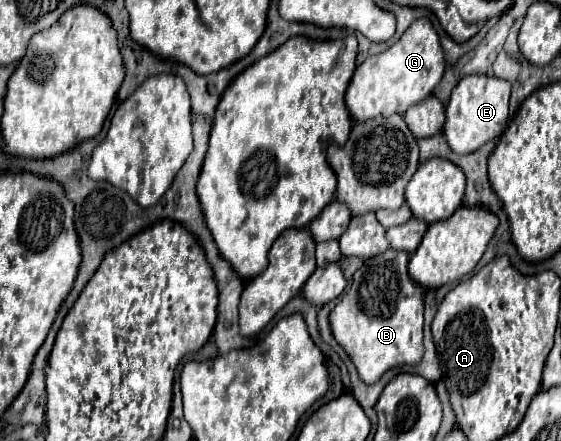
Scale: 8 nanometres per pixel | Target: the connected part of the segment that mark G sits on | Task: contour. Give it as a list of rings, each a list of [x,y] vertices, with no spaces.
[[[421,17],[393,43],[385,53],[365,59],[353,73],[345,93],[345,105],[355,121],[367,121],[373,117],[389,117],[393,113],[403,115],[411,105],[423,101],[433,93],[445,71],[445,57],[431,21]]]

